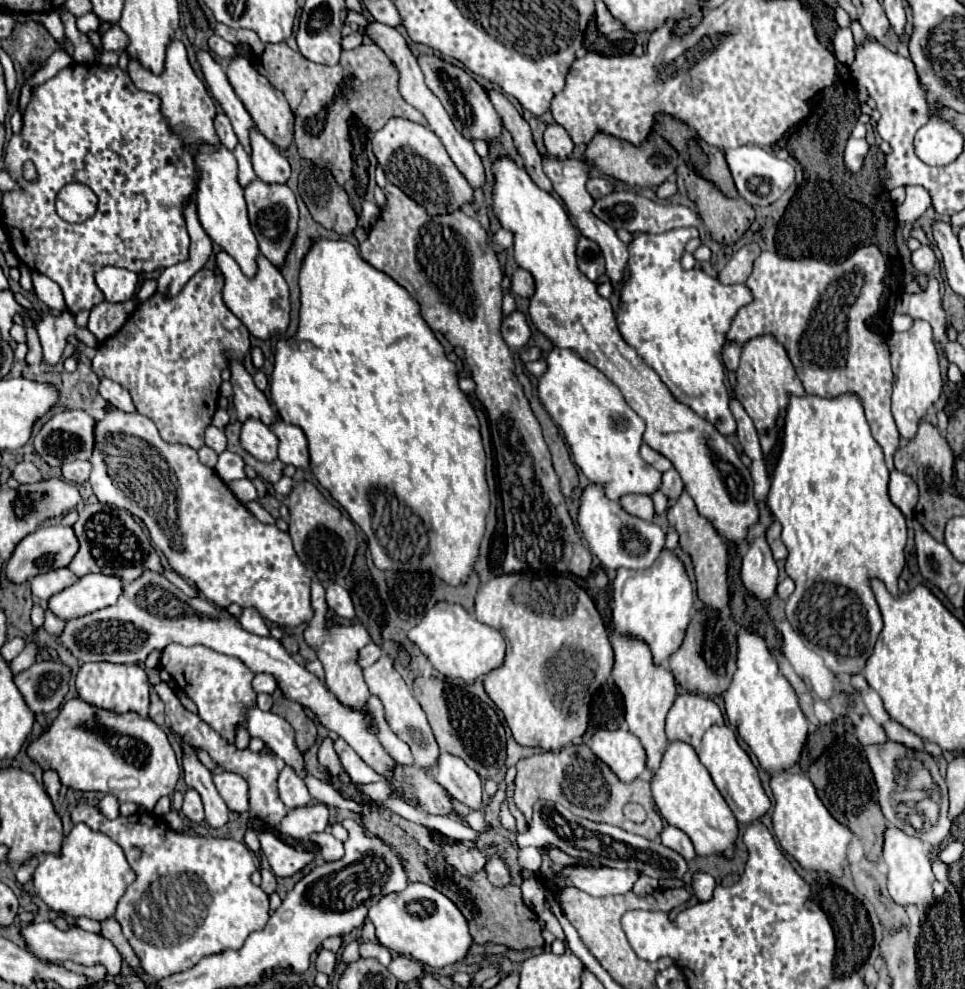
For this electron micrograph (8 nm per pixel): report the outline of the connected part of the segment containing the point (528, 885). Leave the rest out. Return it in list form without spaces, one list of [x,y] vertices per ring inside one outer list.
[[[523,879],[521,889],[523,889],[525,903],[529,903],[529,907],[533,907],[535,913],[545,911],[545,905],[543,905],[545,893],[543,893],[543,885],[537,883],[537,879]]]

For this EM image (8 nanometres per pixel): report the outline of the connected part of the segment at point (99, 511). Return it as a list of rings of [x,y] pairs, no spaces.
[[[87,503],[79,511],[79,521],[73,525],[73,529],[77,533],[81,547],[79,547],[79,553],[75,555],[73,563],[69,565],[69,569],[77,577],[83,577],[89,573],[103,573],[103,575],[119,577],[123,583],[129,583],[129,581],[137,579],[137,575],[141,575],[145,569],[153,569],[153,571],[161,571],[173,585],[177,585],[181,591],[185,591],[185,595],[189,595],[189,597],[197,595],[197,591],[185,579],[181,579],[175,571],[165,571],[161,567],[161,557],[157,555],[149,537],[143,533],[143,529],[137,525],[137,521],[133,519],[133,515],[129,511],[109,507],[103,503]]]

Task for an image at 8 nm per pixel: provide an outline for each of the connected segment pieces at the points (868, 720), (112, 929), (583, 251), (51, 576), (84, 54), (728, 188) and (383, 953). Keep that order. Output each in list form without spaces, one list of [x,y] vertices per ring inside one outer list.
[[[863,715],[859,725],[855,725],[857,739],[867,747],[869,743],[881,743],[881,739],[887,739],[883,727],[879,727],[871,715]]]
[[[107,919],[105,923],[101,923],[101,937],[109,939],[109,941],[117,947],[117,951],[121,951],[123,959],[125,959],[135,971],[141,971],[139,959],[137,959],[137,955],[133,953],[133,949],[131,949],[131,945],[127,943],[127,939],[123,937],[121,925],[119,925],[115,919]]]
[[[579,237],[577,261],[579,261],[581,273],[593,283],[599,279],[599,271],[605,267],[605,261],[603,261],[603,257],[599,253],[597,243],[593,243],[591,239],[585,239],[585,237]]]
[[[69,569],[49,571],[49,573],[43,573],[43,575],[37,575],[31,579],[31,593],[33,593],[33,597],[47,601],[49,597],[53,597],[55,593],[73,585],[75,581],[77,581],[77,577]]]
[[[59,11],[61,13],[61,19],[63,19],[63,25],[65,25],[65,33],[67,33],[67,39],[73,43],[75,51],[73,51],[73,60],[78,64],[95,63],[96,54],[93,52],[93,45],[89,41],[89,37],[81,31],[77,31],[75,27],[75,19],[65,13],[65,11]]]
[[[699,141],[699,145],[701,145],[703,153],[707,155],[707,161],[699,169],[699,173],[705,175],[709,181],[717,183],[717,187],[719,187],[721,193],[737,197],[737,189],[735,189],[735,183],[731,179],[731,171],[729,171],[727,161],[725,161],[725,153],[719,147],[711,147],[711,145],[701,143],[701,141]]]
[[[365,941],[361,943],[361,957],[375,957],[379,959],[383,965],[389,965],[391,963],[391,953],[387,947],[383,947],[381,943],[377,941]]]

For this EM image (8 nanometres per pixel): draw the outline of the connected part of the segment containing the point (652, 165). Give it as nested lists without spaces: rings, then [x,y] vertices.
[[[599,131],[591,139],[591,143],[587,145],[585,157],[591,159],[605,175],[619,179],[631,187],[657,187],[665,179],[669,179],[669,175],[675,175],[675,169],[681,163],[677,149],[655,131],[651,131],[649,137],[637,147],[629,141],[623,141],[623,139],[609,135],[609,133]]]

